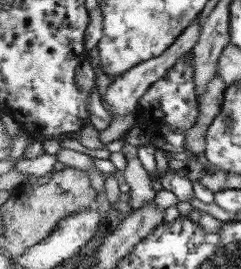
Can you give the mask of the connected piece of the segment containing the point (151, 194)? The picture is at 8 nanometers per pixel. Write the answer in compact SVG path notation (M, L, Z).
M126 136L122 140L126 141L122 152L128 157L129 164L126 170L121 171L121 174L123 174L123 180L131 187L130 204L135 210L145 207L148 202L151 203L158 196L158 192L152 186L155 176L151 176L140 160L139 146L128 142Z

